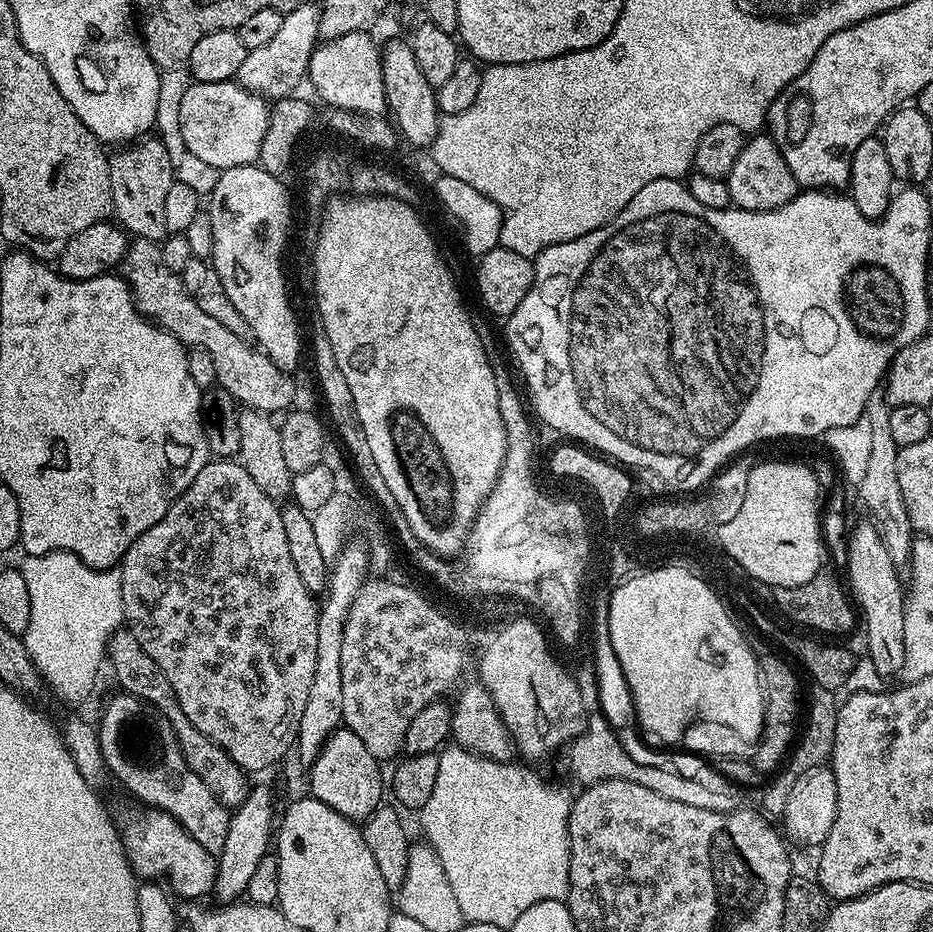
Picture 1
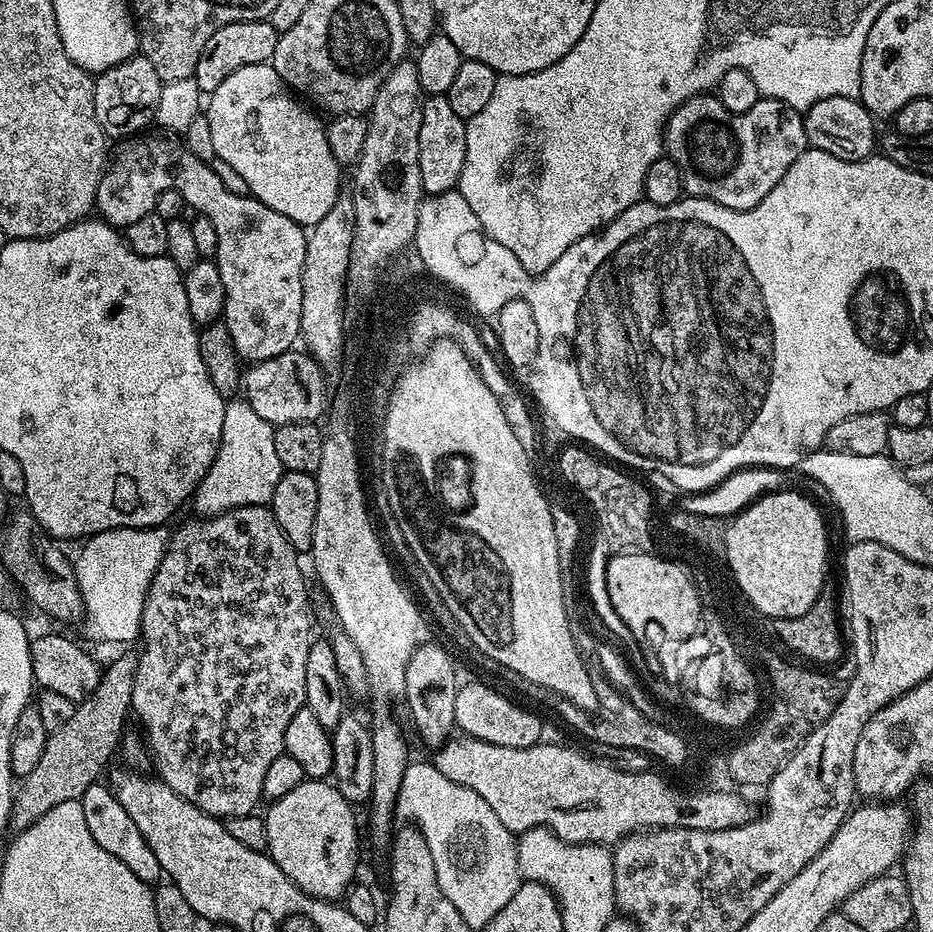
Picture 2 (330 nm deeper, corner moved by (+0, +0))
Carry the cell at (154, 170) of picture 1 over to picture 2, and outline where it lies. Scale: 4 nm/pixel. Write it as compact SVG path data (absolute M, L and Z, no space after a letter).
M139 54L110 70L99 73L94 80L94 114L102 126L105 137L132 138L143 133L147 129L144 127L148 123L150 125L153 123L161 83L153 64Z

